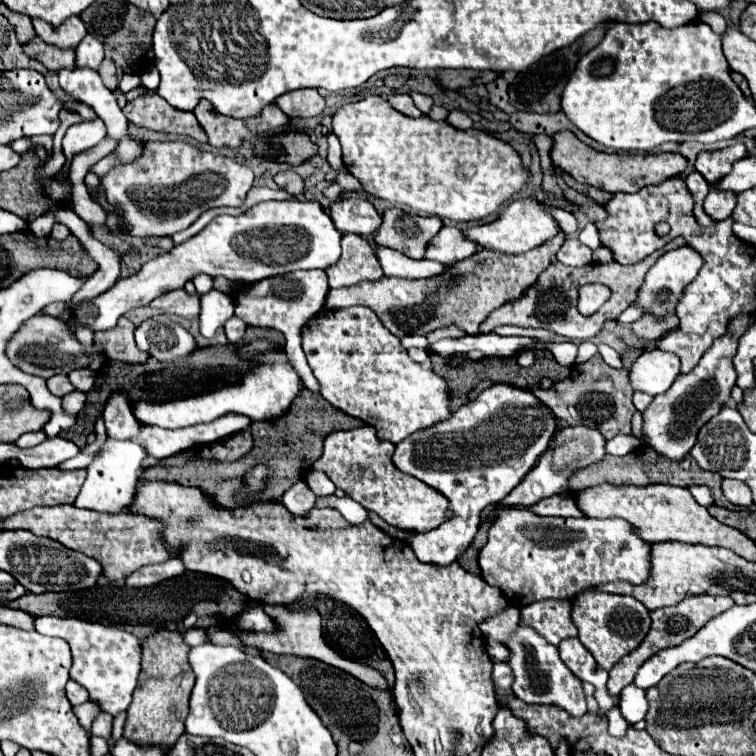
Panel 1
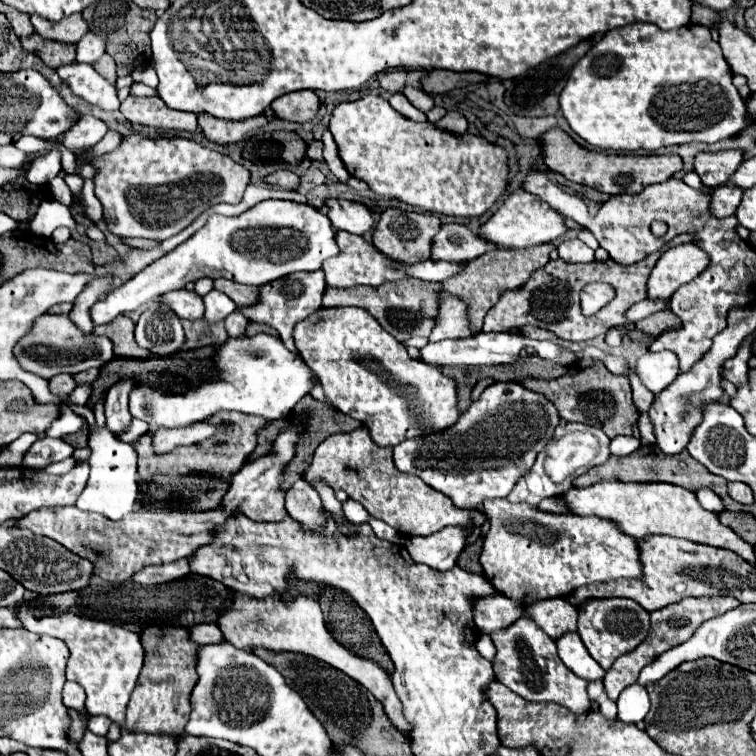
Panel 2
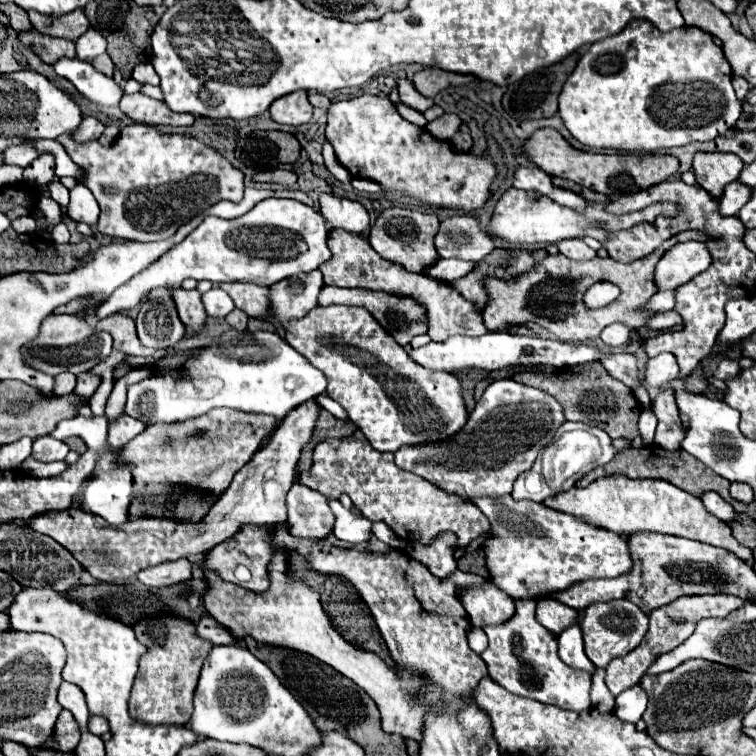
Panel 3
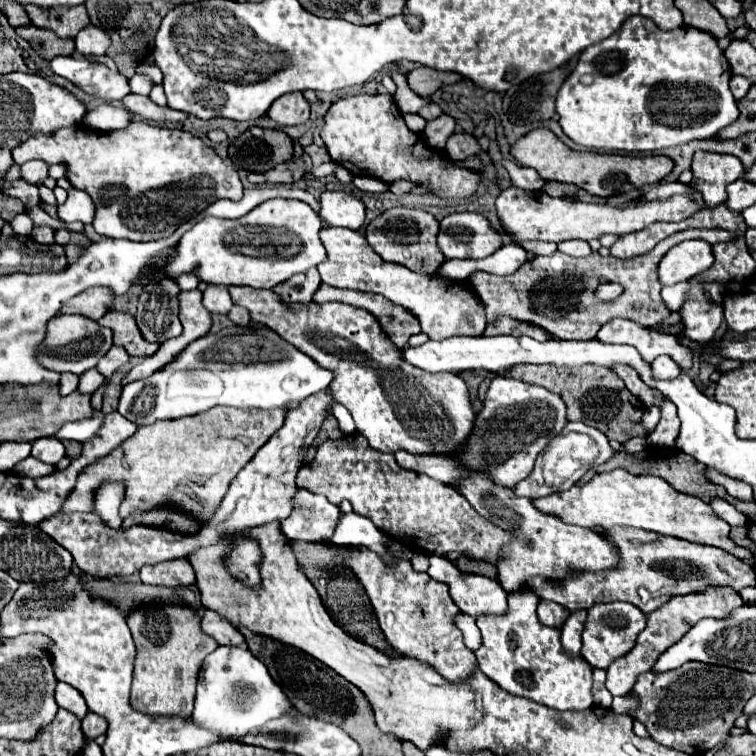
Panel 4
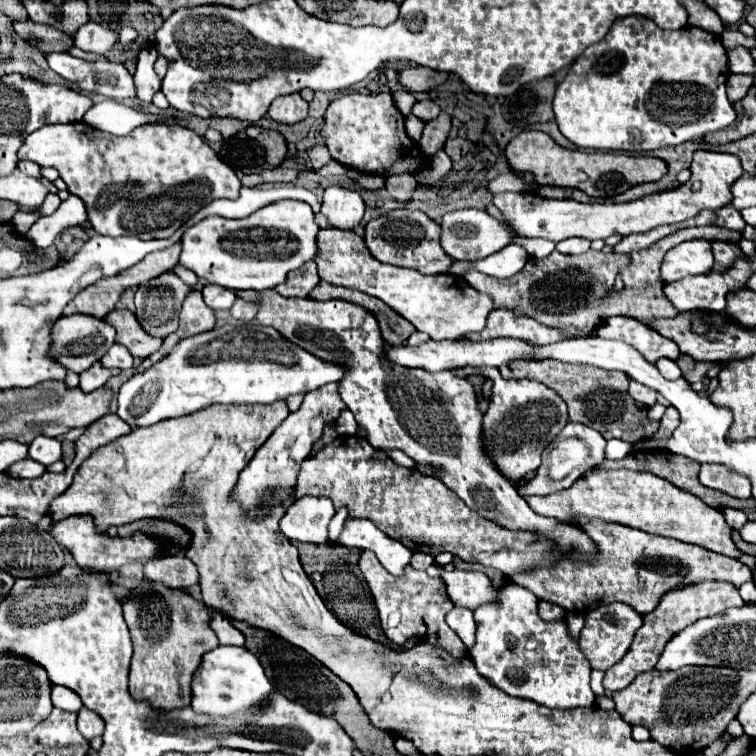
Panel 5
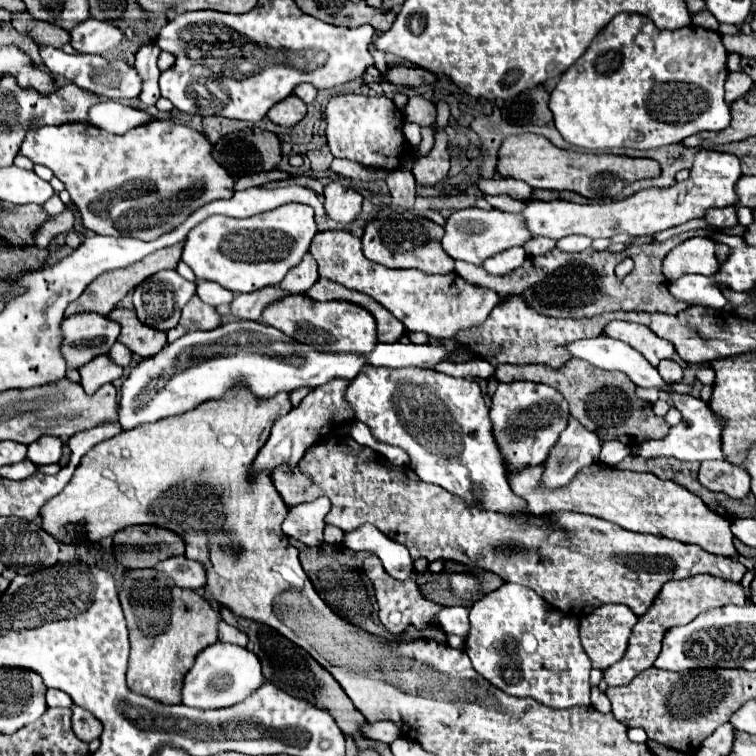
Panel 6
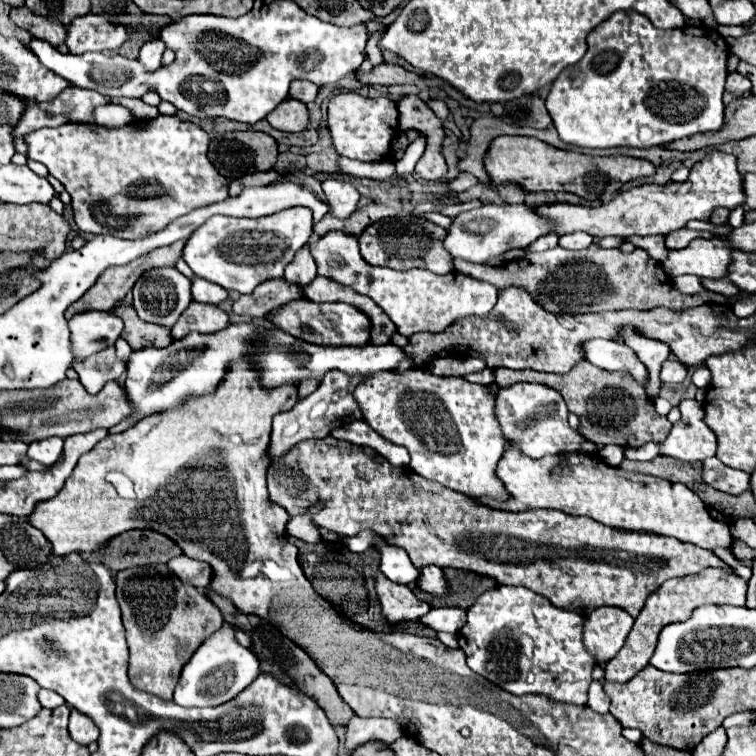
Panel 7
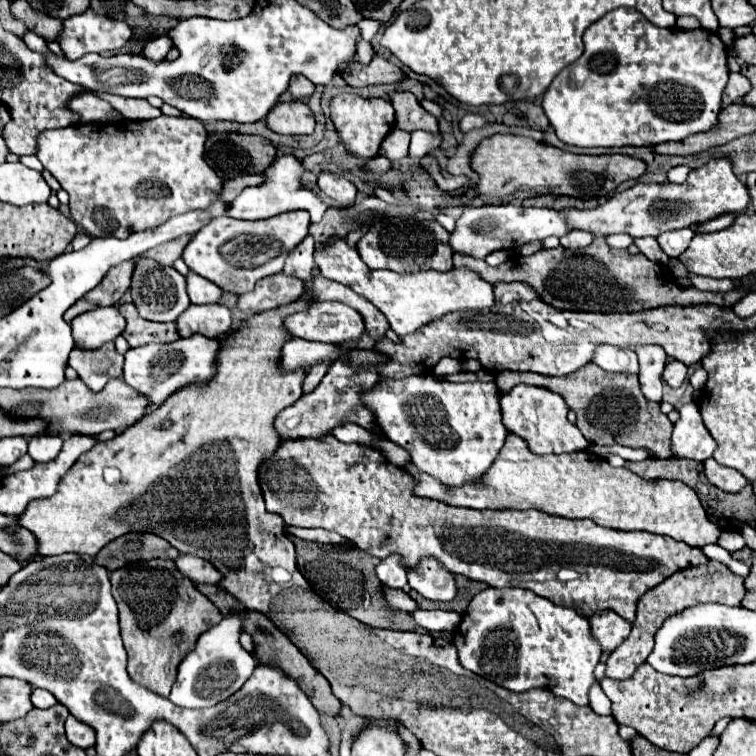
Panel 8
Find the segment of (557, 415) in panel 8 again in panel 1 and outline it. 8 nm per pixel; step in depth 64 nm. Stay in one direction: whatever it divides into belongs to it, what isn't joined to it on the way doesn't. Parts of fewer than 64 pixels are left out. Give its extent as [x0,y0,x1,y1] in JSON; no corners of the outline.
[394,384,556,566]

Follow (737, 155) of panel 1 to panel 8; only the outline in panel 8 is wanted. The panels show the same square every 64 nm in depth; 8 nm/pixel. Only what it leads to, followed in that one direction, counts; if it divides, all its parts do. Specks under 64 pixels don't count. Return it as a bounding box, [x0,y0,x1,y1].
[562,160,750,238]

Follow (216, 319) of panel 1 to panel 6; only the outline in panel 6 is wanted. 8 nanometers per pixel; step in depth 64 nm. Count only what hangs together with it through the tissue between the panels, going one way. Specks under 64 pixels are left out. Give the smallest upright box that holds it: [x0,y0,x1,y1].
[196,280,234,308]

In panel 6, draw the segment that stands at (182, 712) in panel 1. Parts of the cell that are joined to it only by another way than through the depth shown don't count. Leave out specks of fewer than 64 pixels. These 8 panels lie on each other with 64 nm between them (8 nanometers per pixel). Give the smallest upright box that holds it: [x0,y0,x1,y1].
[118,568,220,704]

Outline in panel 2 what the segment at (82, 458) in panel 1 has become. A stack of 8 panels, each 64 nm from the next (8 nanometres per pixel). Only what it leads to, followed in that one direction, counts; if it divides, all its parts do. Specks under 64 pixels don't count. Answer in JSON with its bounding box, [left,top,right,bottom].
[44,457,80,474]

